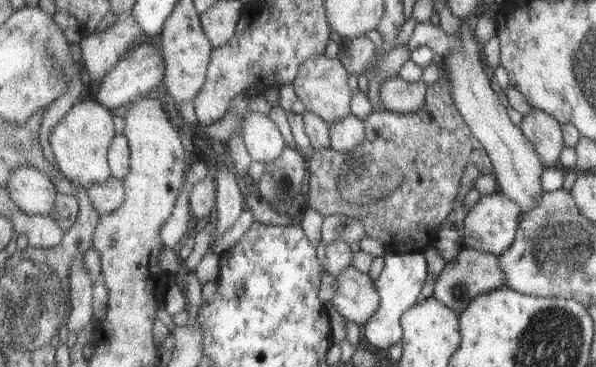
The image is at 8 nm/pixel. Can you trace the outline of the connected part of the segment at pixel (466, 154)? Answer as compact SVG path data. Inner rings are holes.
M446 72L438 86L428 88L421 111L414 114L375 111L365 119L365 128L369 133L366 141L348 152L329 146L314 148L309 154L309 207L318 209L324 216L347 215L361 220L366 225L367 235L383 243L387 252L409 253L411 244L413 247L434 246L439 225L451 215L457 202L465 167L477 165L482 173L494 171L492 156L473 134L455 103Z

